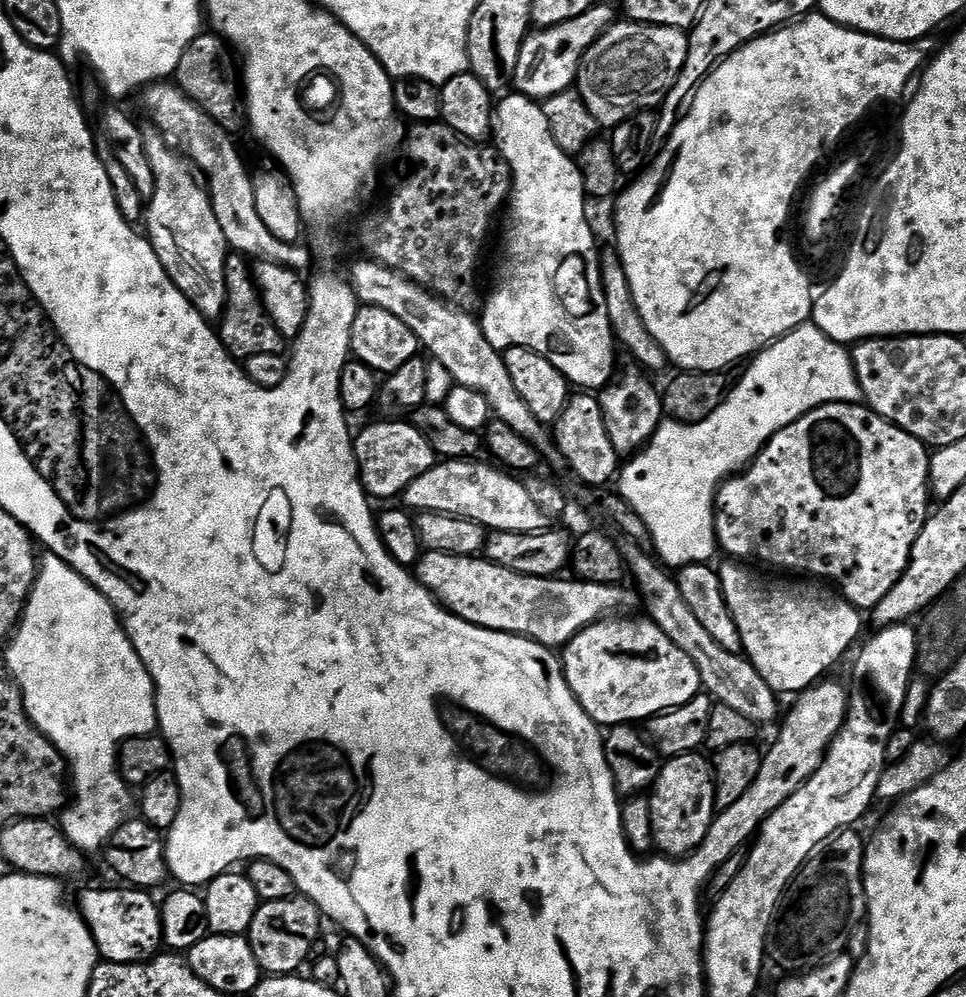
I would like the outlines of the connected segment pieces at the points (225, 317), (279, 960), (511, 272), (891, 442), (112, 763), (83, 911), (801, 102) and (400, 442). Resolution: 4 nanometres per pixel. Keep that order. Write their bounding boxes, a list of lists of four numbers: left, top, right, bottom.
[[218,254,286,362],[246,894,322,976],[479,95,618,390],[714,403,930,610],[2,554,157,854],[78,886,164,964],[614,14,926,372],[354,418,438,500]]

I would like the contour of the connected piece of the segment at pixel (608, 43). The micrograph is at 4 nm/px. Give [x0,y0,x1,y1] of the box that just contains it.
[575,18,688,130]

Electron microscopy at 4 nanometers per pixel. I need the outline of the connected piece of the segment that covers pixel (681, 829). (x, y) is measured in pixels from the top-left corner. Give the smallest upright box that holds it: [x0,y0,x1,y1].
[650,754,716,858]

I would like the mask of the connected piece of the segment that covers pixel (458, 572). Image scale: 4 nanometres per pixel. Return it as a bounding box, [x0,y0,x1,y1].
[414,551,624,650]

